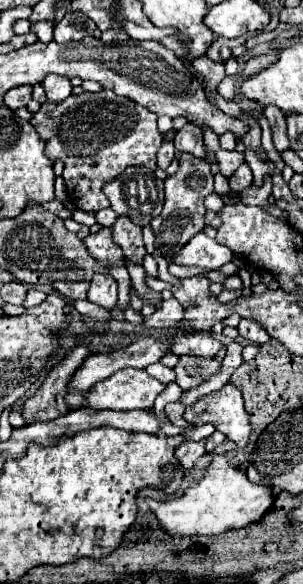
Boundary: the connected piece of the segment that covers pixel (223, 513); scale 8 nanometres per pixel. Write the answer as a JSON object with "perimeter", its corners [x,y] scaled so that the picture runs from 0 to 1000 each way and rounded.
{"perimeter":[[[739,779],[706,783],[693,796],[673,800],[667,820],[647,824],[601,851],[568,858],[515,858],[482,851],[495,875],[515,882],[521,896],[554,916],[719,916],[752,906],[812,902],[818,896],[851,892],[904,861],[891,834],[838,830],[818,824],[812,810],[766,800]]]}

